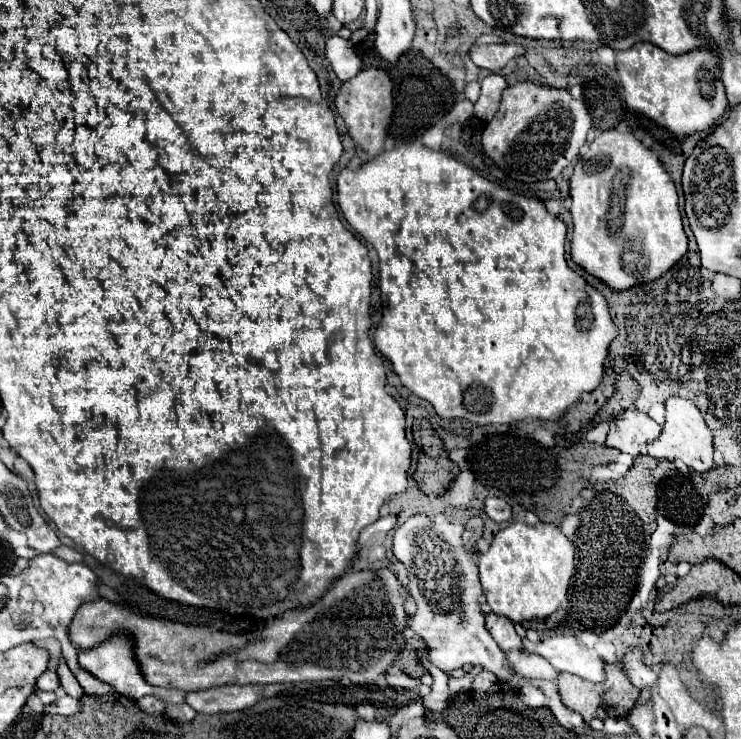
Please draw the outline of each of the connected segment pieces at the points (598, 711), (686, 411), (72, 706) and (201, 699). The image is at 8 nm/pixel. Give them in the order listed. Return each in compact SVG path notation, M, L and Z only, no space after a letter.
M608 665L608 669L606 669L606 681L602 685L592 685L592 683L584 681L576 675L562 673L558 677L558 689L560 689L564 705L568 709L580 713L584 717L584 721L608 719L608 717L626 717L628 711L634 707L634 703L640 697L640 689L630 683L630 679L624 675L624 671L620 667L612 667L612 665Z
M672 397L666 403L666 423L662 429L662 435L648 443L648 455L654 459L682 459L690 469L694 469L696 473L706 473L710 469L714 469L714 459L712 459L714 447L712 447L712 433L706 427L698 407L688 401L688 399L680 399L680 397Z
M64 695L64 697L56 699L52 705L44 707L44 713L48 713L48 715L56 713L56 715L64 715L64 717L74 715L78 711L80 711L80 699L74 699L74 697L68 697L68 695Z
M222 685L206 691L186 693L186 703L202 715L230 713L248 709L262 699L264 687L260 685Z

